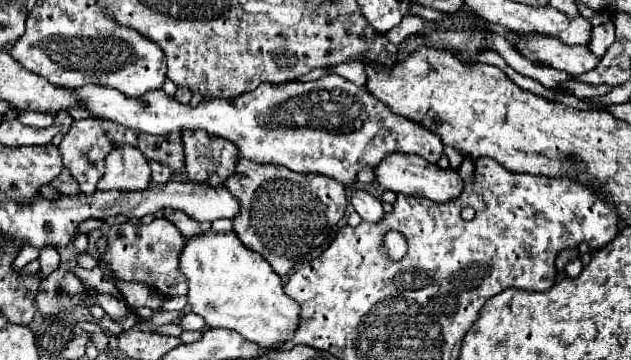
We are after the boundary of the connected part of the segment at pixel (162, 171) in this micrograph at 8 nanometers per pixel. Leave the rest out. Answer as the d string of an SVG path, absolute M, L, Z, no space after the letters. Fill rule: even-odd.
M150 164L150 168L152 168L152 182L154 184L166 184L172 176L172 170L166 168L164 164Z

